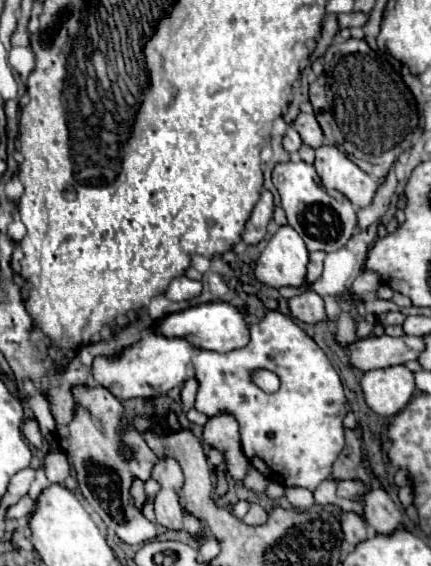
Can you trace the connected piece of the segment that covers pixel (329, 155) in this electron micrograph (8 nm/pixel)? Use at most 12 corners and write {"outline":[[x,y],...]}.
{"outline":[[319,146],[321,184],[355,208],[371,204],[375,180],[335,146]]}

